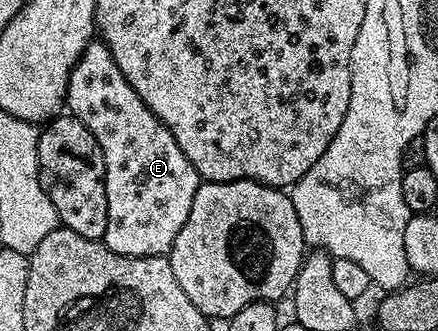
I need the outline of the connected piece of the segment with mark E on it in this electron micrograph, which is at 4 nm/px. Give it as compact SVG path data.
M92 40L73 67L65 105L70 116L89 127L105 159L107 226L103 244L117 251L117 255L130 257L170 254L177 231L189 219L189 207L193 207L193 195L197 195L201 178L169 127L129 87L102 40Z

